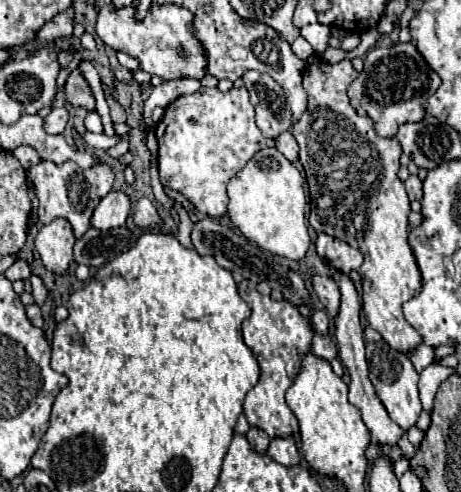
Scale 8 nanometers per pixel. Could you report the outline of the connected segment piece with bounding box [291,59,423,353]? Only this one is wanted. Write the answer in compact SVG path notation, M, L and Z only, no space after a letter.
M317 59L307 65L303 87L309 97L309 107L307 113L293 123L291 133L299 143L299 161L303 163L309 185L311 227L363 253L365 261L359 273L363 277L365 319L395 351L411 353L423 341L405 321L401 307L421 293L421 271L407 239L411 205L403 181L397 177L401 149L395 137L379 137L373 129L373 121L351 107L345 91L357 75L349 59L337 65Z

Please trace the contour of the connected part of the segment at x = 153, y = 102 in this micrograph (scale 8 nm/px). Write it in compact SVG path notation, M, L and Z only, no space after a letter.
M177 79L164 81L161 85L153 88L151 95L144 102L143 119L145 125L153 125L152 111L155 107L166 108L179 96L195 93L201 88L201 84L196 79Z

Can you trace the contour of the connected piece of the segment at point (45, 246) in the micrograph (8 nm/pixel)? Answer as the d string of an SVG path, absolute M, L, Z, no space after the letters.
M55 219L53 223L43 225L35 239L35 247L43 265L57 275L67 275L69 265L73 263L73 245L73 229L69 221L63 219Z

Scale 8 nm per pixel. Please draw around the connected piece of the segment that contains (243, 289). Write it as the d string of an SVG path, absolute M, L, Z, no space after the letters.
M249 279L239 283L239 295L251 307L251 315L243 321L243 339L261 367L259 383L245 397L243 413L251 427L265 431L271 439L291 437L299 433L299 425L295 413L285 403L285 391L293 385L301 371L301 359L311 349L313 327L295 305L287 301L273 301L269 295L261 295L255 283Z

